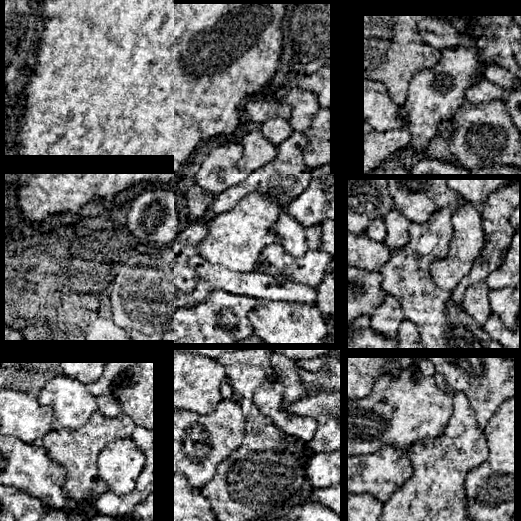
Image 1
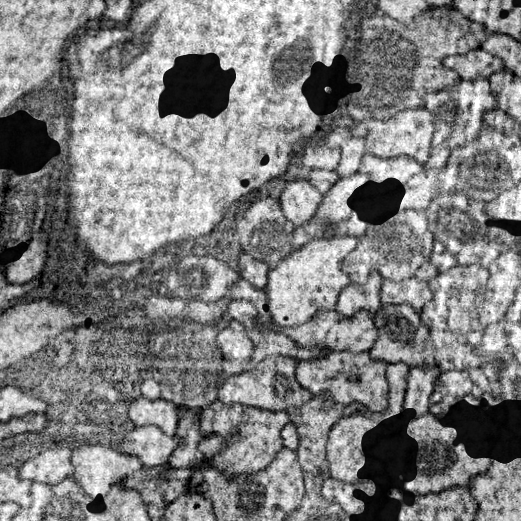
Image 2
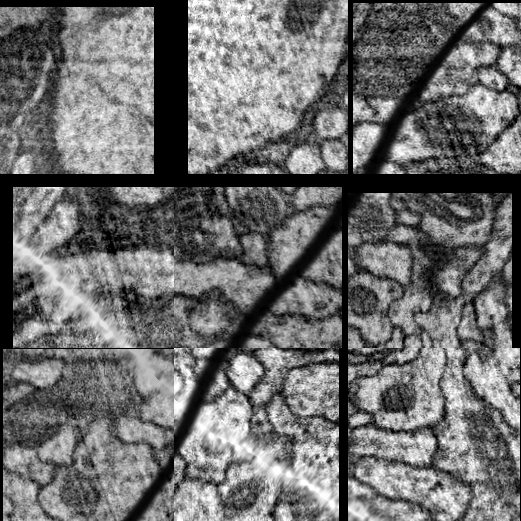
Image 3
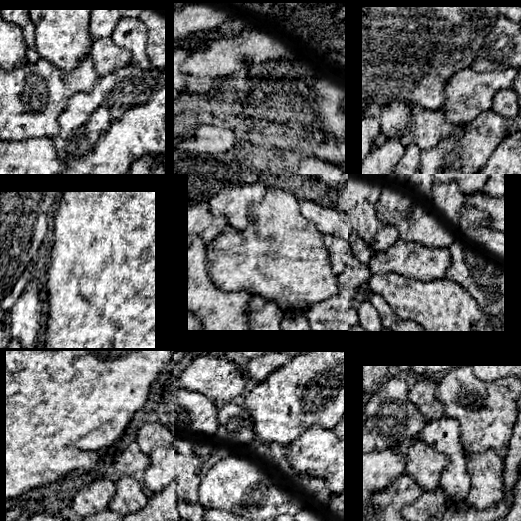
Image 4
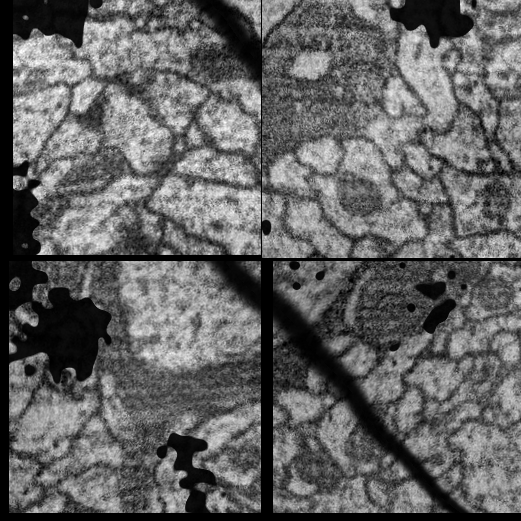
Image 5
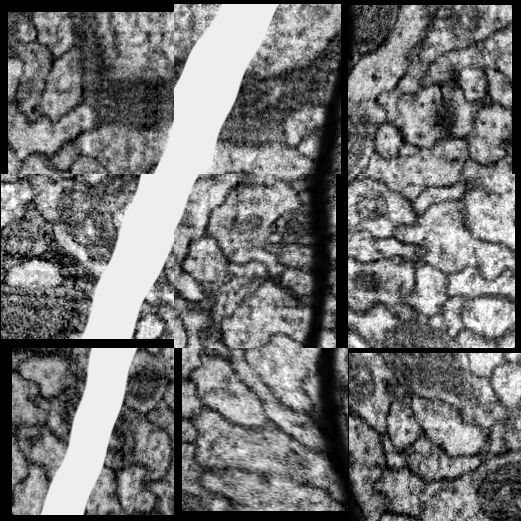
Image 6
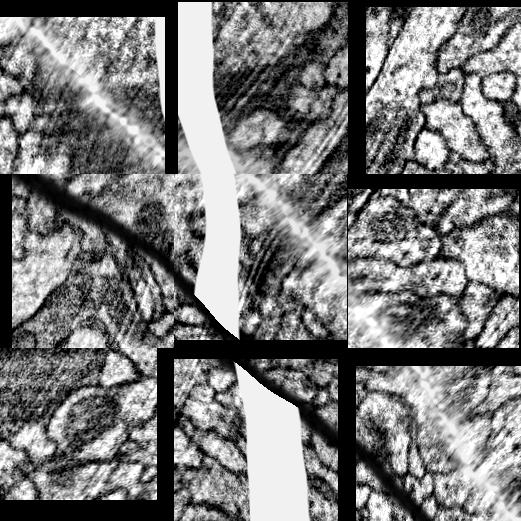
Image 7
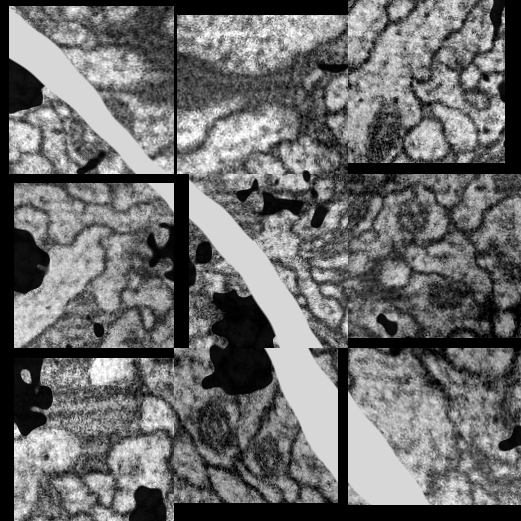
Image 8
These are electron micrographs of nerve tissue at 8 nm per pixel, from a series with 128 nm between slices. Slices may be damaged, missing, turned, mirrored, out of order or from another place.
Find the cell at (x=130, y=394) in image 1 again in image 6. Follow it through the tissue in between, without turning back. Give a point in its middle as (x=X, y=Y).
(x=279, y=365)

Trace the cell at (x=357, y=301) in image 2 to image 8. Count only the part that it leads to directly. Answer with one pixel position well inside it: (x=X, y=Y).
(x=454, y=257)

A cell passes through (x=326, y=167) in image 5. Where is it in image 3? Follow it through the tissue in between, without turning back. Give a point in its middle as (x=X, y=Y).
(x=59, y=449)

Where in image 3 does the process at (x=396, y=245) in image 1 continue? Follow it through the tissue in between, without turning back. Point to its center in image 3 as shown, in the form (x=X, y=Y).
(x=408, y=218)

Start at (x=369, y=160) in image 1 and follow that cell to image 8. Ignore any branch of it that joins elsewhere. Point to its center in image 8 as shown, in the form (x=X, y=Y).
(x=427, y=142)

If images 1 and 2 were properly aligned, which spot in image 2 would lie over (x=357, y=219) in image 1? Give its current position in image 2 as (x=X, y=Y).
(x=393, y=260)

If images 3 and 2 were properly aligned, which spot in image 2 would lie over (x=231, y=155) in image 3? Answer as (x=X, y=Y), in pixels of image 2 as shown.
(x=221, y=198)

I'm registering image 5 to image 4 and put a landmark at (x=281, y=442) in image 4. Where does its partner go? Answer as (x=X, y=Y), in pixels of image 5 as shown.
(x=341, y=483)

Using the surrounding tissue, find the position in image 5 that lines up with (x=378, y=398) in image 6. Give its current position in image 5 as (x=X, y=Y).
(x=176, y=111)

